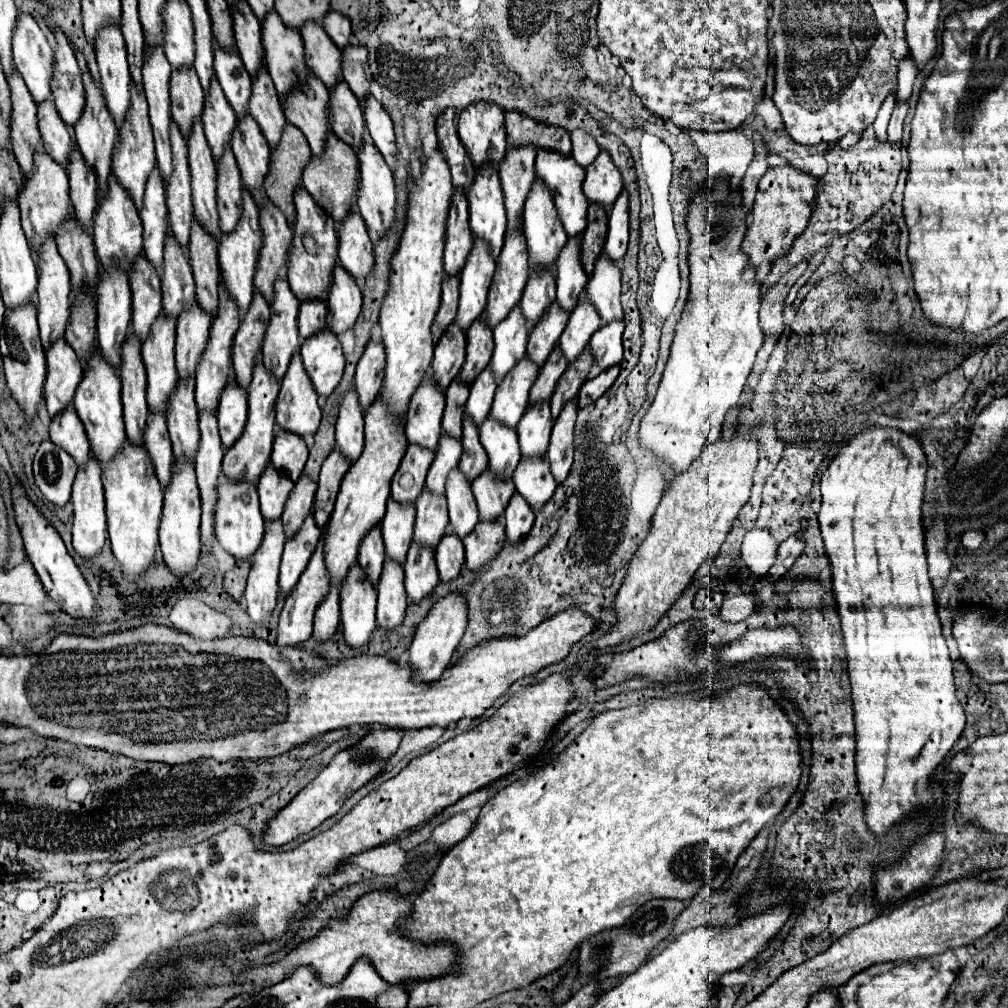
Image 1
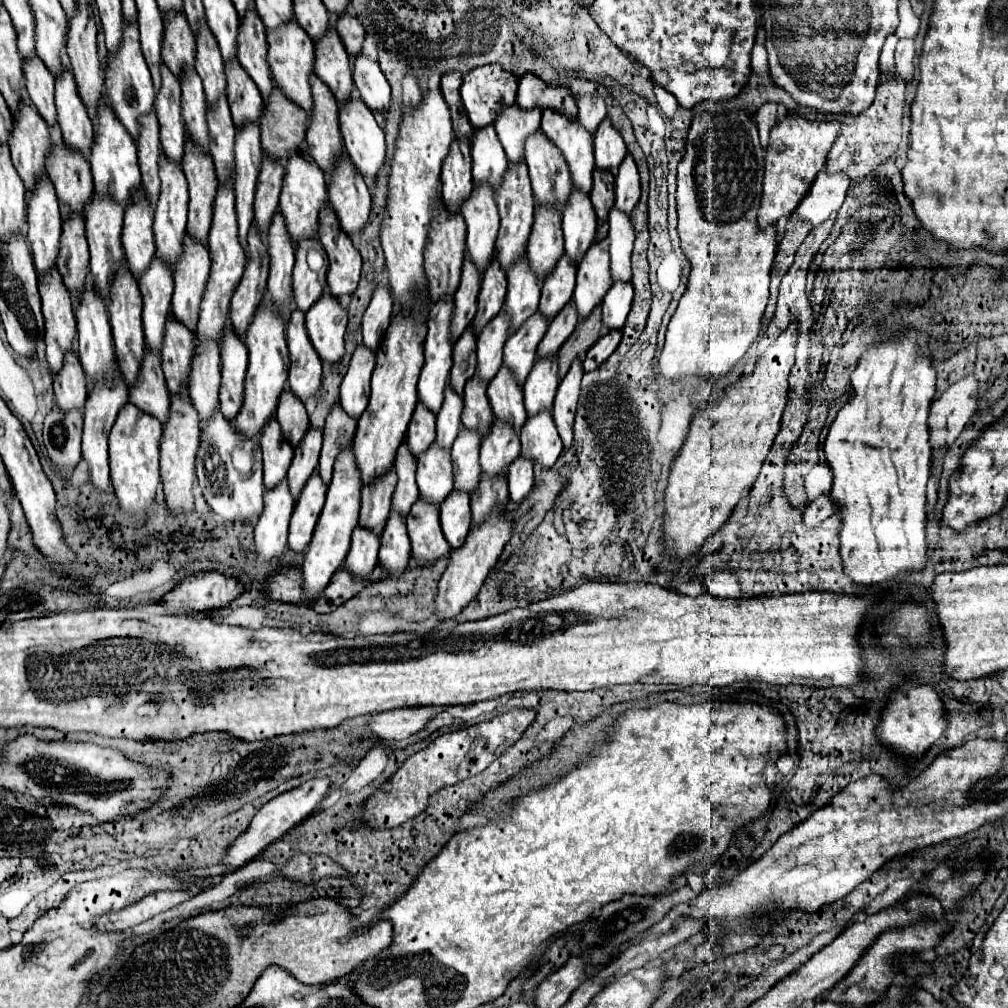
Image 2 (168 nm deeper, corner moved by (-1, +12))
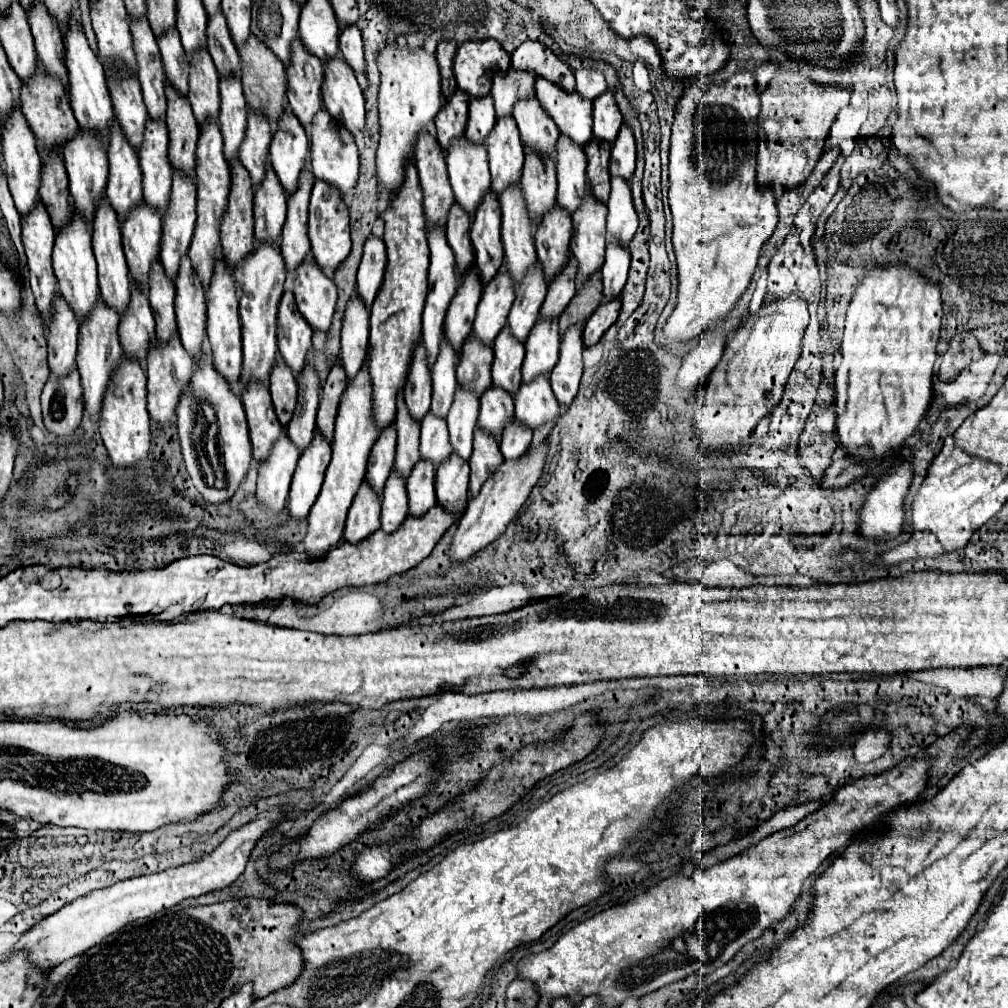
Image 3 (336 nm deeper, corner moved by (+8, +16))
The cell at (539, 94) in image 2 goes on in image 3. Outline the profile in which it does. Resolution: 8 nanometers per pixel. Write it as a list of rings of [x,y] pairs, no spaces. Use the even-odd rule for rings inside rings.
[[[524,42],[512,54],[512,68],[520,72],[530,72],[534,76],[542,76],[556,84],[558,88],[562,88],[564,92],[576,90],[572,70],[540,42]]]

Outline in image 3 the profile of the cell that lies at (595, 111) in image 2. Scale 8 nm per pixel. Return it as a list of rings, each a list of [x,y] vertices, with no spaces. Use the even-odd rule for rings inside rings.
[[[578,70],[576,72],[576,92],[590,102],[606,92],[606,80],[602,72],[596,70]]]

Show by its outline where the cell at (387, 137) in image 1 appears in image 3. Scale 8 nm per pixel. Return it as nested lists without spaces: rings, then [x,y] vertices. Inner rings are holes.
[[[346,26],[340,34],[340,50],[348,66],[356,72],[356,76],[366,74],[366,60],[364,60],[364,46],[362,36],[356,26]]]

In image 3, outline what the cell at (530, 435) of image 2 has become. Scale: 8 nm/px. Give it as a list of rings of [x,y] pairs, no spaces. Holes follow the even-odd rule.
[[[538,376],[536,380],[522,384],[518,394],[514,396],[514,404],[516,422],[530,430],[550,426],[560,414],[560,406],[552,394],[550,380],[546,376]]]

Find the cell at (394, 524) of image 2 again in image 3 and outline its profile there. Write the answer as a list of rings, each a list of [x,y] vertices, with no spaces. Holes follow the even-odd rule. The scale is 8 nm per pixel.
[[[392,472],[392,476],[386,480],[386,488],[384,488],[384,498],[382,498],[382,530],[386,534],[394,534],[400,524],[406,520],[408,516],[408,496],[406,496],[406,486],[402,476],[396,476],[396,472]]]

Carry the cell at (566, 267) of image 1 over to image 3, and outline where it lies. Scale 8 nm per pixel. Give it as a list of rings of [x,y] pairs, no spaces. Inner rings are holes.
[[[566,136],[558,138],[556,156],[556,176],[558,176],[558,196],[556,202],[570,214],[574,214],[586,196],[586,154]]]

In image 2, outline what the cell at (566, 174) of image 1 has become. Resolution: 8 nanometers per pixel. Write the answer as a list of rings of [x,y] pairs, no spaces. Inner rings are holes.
[[[551,108],[543,110],[541,130],[563,152],[571,170],[573,186],[581,188],[583,192],[589,192],[595,168],[593,134],[585,130],[577,118],[567,118],[563,116],[563,112]]]

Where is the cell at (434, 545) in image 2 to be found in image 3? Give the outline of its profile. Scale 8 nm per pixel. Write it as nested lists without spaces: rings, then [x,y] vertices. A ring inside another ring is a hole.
[[[420,460],[412,474],[406,480],[408,492],[408,514],[410,516],[424,516],[430,508],[436,506],[436,492],[434,492],[434,466]]]

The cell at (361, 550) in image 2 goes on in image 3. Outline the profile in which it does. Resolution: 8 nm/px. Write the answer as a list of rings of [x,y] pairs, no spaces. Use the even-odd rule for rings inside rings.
[[[362,484],[346,518],[344,540],[358,544],[380,528],[380,498],[370,490],[368,484]]]

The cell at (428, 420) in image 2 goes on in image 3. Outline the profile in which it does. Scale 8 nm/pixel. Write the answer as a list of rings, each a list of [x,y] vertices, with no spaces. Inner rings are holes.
[[[422,344],[414,350],[414,360],[410,364],[408,380],[404,384],[404,400],[408,406],[410,416],[416,422],[422,422],[422,418],[430,410],[430,398],[432,396],[432,380],[430,370],[426,368],[426,350]]]

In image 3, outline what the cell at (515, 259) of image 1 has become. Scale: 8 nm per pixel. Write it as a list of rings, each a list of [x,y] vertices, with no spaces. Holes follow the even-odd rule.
[[[502,118],[496,122],[494,130],[486,138],[492,192],[500,196],[506,188],[516,184],[522,174],[524,148],[520,144],[520,134],[514,118]]]

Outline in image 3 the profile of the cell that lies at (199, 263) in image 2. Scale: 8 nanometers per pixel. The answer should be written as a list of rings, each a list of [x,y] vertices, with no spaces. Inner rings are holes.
[[[174,172],[170,208],[162,222],[160,262],[166,276],[176,282],[182,256],[188,254],[192,232],[196,226],[196,186],[184,174]]]

